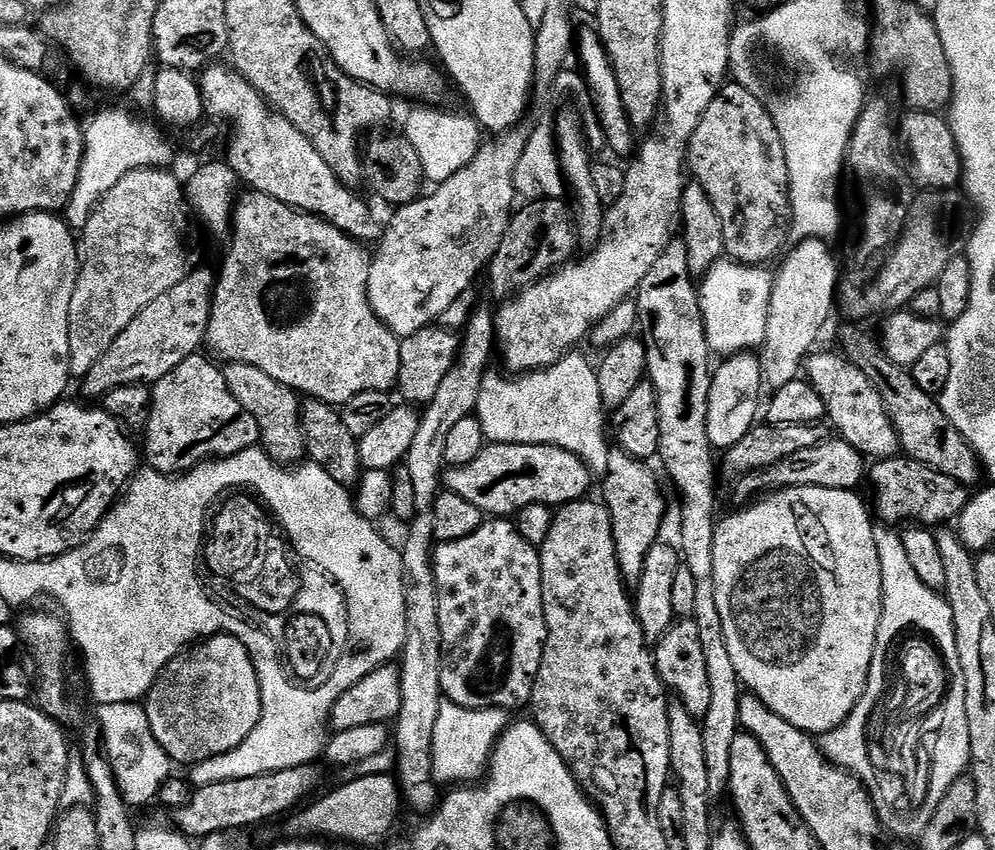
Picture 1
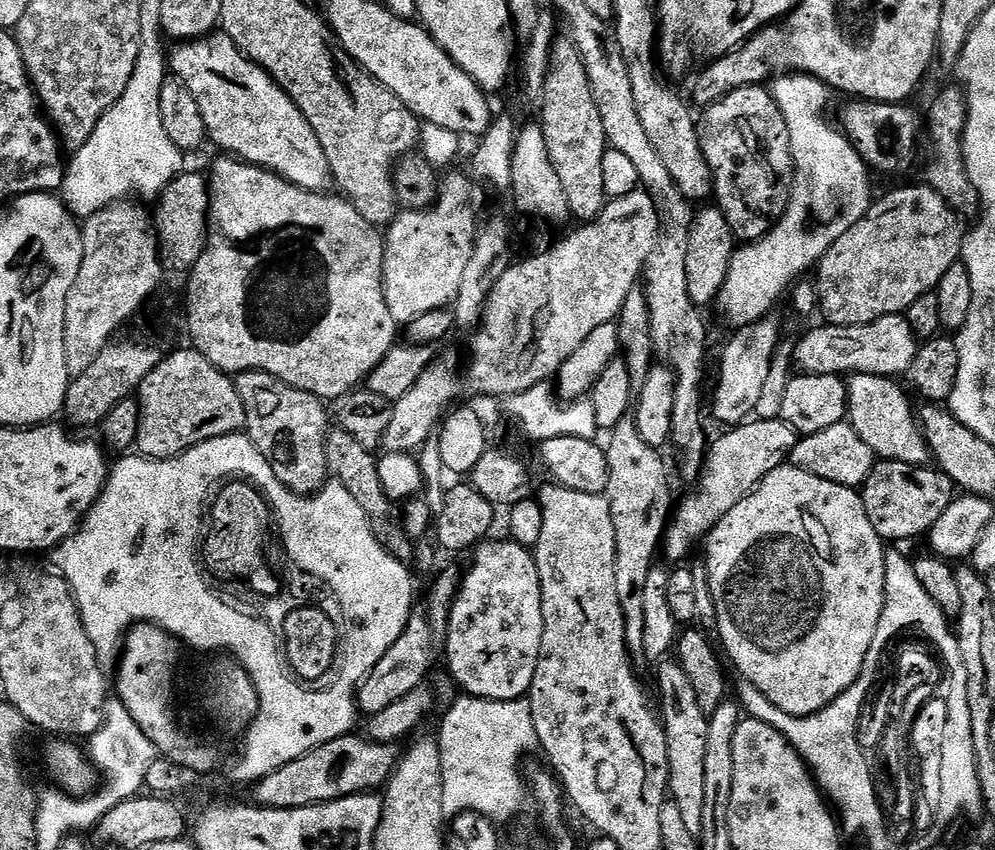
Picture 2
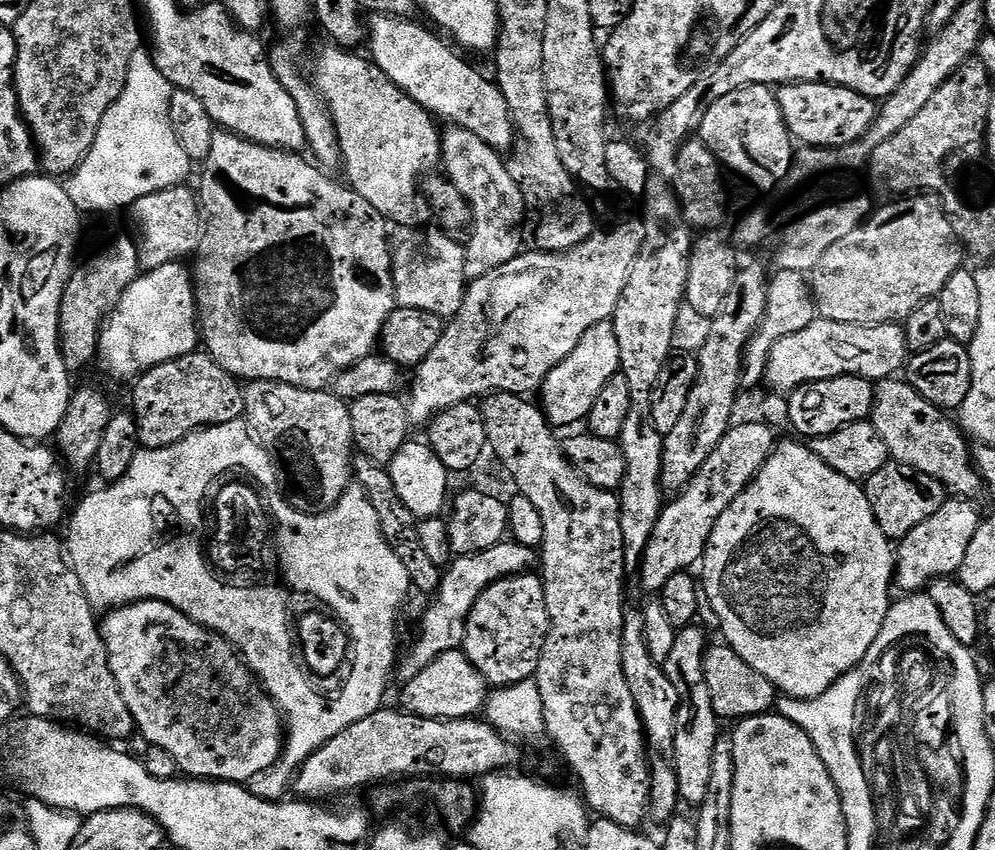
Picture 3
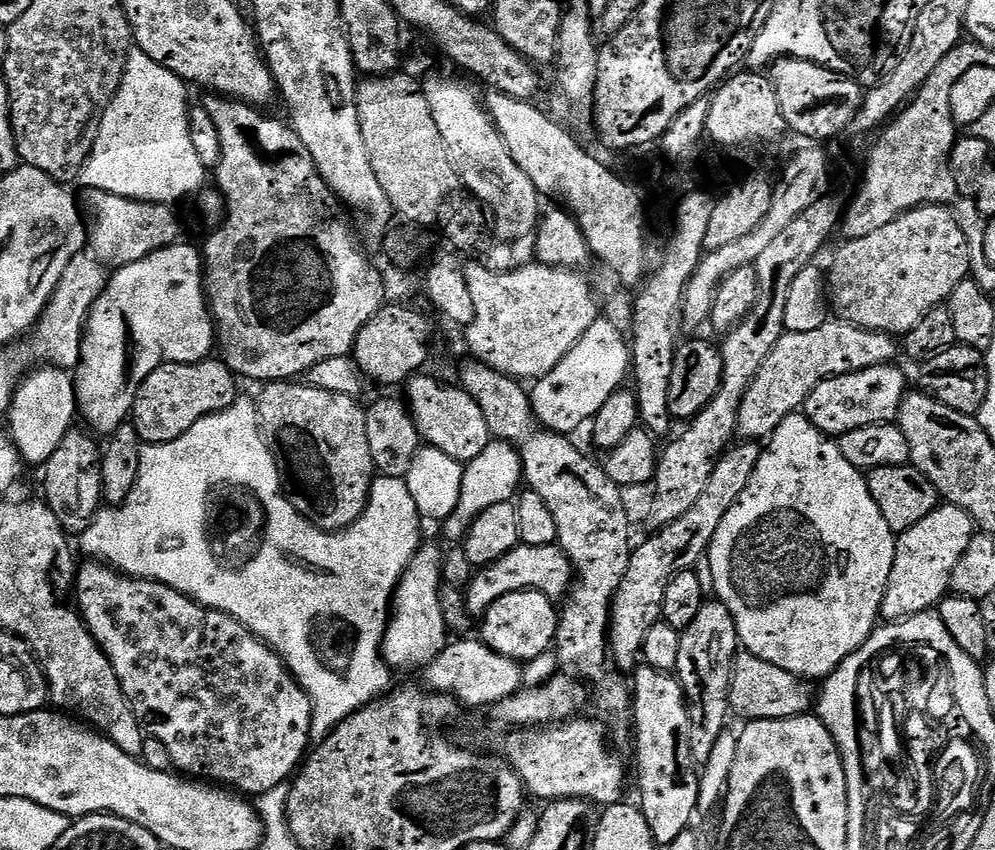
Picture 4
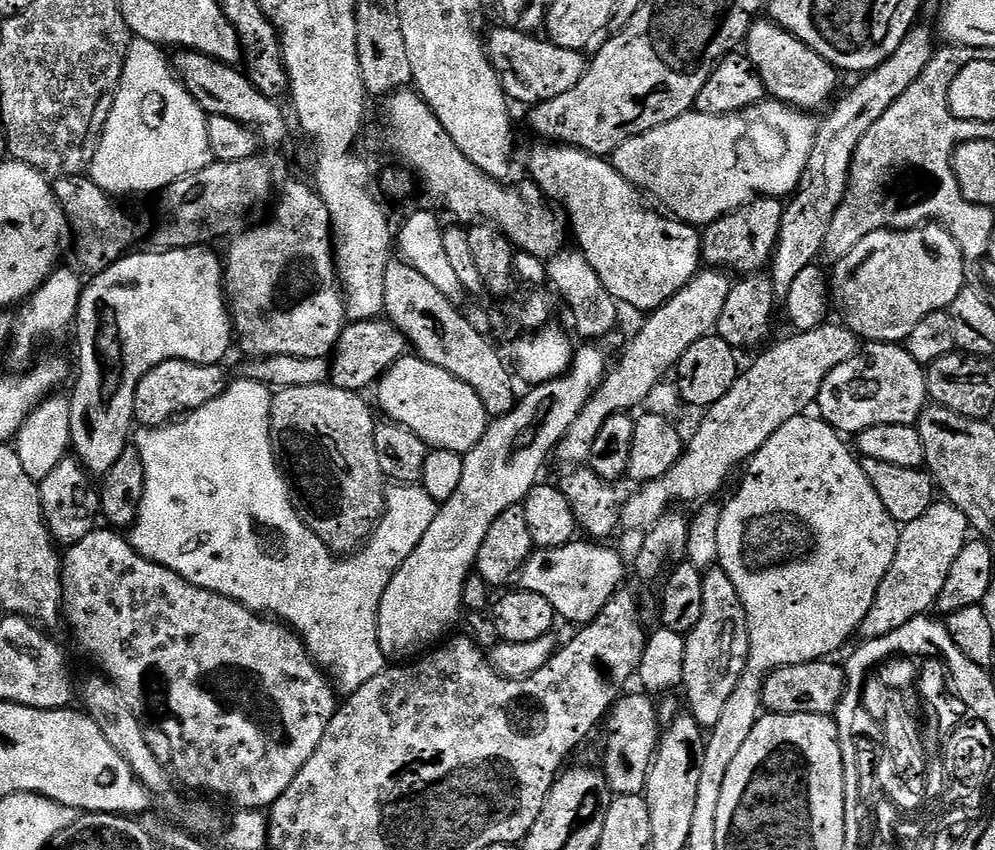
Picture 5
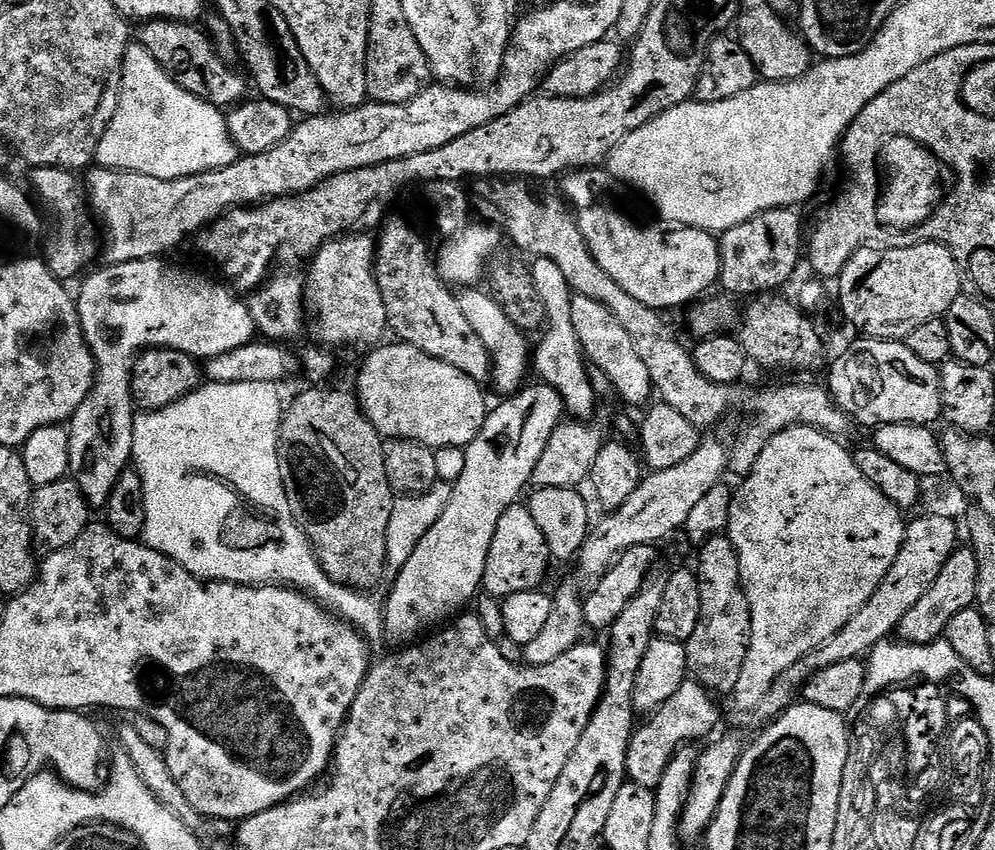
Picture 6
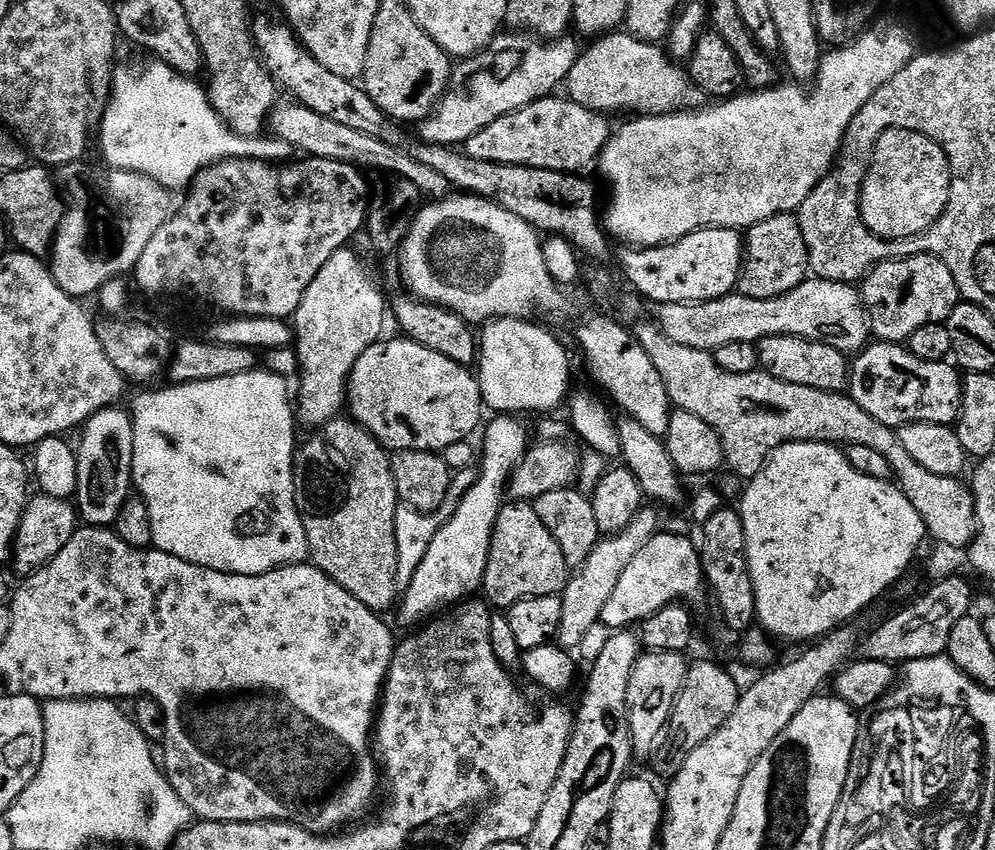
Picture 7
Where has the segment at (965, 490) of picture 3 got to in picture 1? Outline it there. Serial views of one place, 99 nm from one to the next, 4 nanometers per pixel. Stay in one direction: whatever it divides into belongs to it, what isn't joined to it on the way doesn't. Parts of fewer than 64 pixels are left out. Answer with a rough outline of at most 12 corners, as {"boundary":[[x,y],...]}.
{"boundary":[[816,350],[806,379],[827,419],[861,455],[899,455],[874,382],[836,352]]}

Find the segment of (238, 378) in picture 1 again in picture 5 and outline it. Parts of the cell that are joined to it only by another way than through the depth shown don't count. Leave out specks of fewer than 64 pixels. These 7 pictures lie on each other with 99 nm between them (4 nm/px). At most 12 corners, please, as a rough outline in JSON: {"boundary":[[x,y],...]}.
{"boundary":[[361,393],[272,397],[272,452],[292,505],[333,554],[386,507]]}

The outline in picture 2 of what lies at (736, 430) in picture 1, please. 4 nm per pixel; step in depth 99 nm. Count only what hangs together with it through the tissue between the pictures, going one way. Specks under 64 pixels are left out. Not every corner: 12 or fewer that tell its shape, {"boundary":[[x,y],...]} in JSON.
{"boundary":[[772,318],[735,329],[710,412],[724,426],[755,413],[782,343]]}

